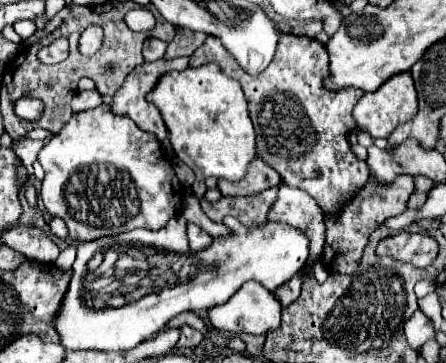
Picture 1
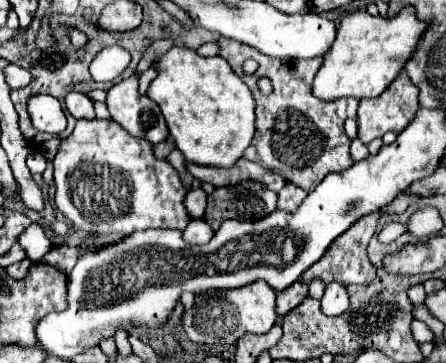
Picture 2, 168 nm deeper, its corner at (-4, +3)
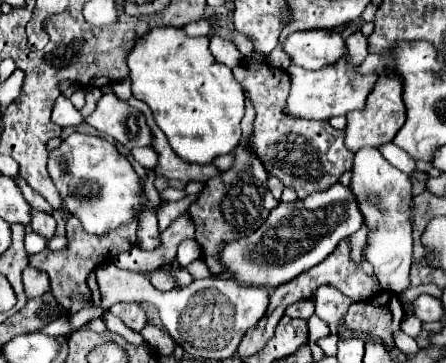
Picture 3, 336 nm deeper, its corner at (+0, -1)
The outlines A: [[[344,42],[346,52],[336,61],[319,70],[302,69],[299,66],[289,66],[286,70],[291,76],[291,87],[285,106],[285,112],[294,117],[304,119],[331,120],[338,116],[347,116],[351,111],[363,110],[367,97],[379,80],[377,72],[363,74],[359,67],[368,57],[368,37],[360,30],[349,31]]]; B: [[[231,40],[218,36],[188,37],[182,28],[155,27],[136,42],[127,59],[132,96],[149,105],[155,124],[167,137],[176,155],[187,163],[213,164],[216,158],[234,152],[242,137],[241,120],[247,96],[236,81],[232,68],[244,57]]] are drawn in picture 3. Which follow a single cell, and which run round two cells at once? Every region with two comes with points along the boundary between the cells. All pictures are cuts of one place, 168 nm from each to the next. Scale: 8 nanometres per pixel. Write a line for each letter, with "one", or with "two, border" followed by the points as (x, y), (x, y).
A: one
B: two, border (210, 38), (208, 45), (210, 53), (217, 60), (231, 68)

